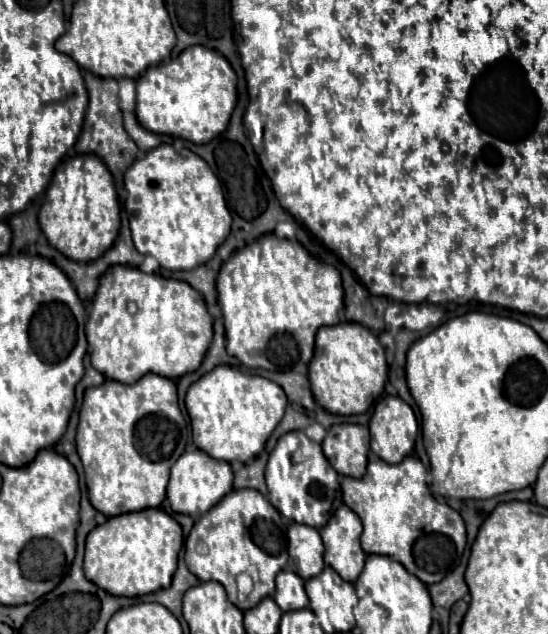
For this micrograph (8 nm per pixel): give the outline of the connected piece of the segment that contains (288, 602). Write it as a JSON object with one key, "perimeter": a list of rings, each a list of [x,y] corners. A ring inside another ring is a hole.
{"perimeter":[[[283,570],[277,574],[277,592],[273,598],[283,612],[309,606],[309,598],[305,594],[305,582],[291,570]]]}

